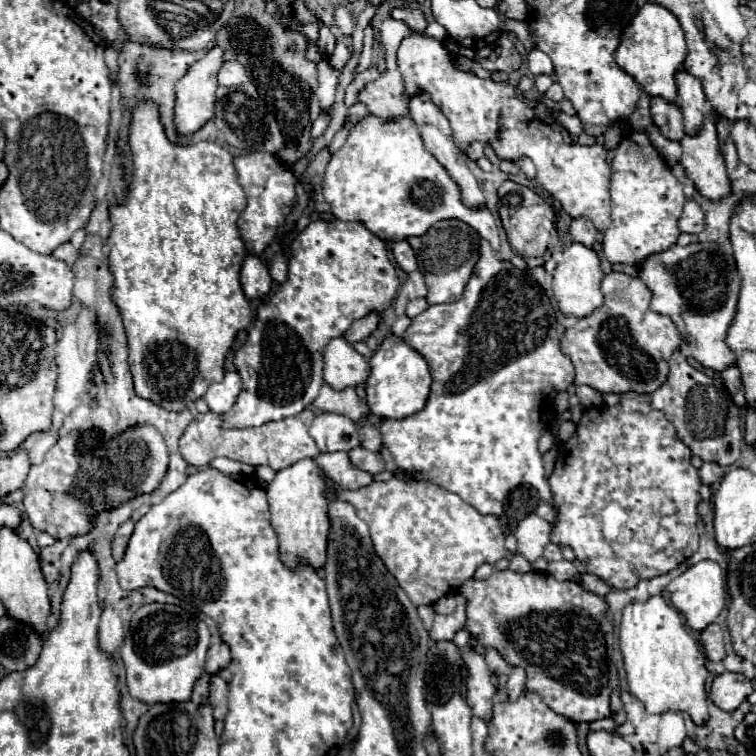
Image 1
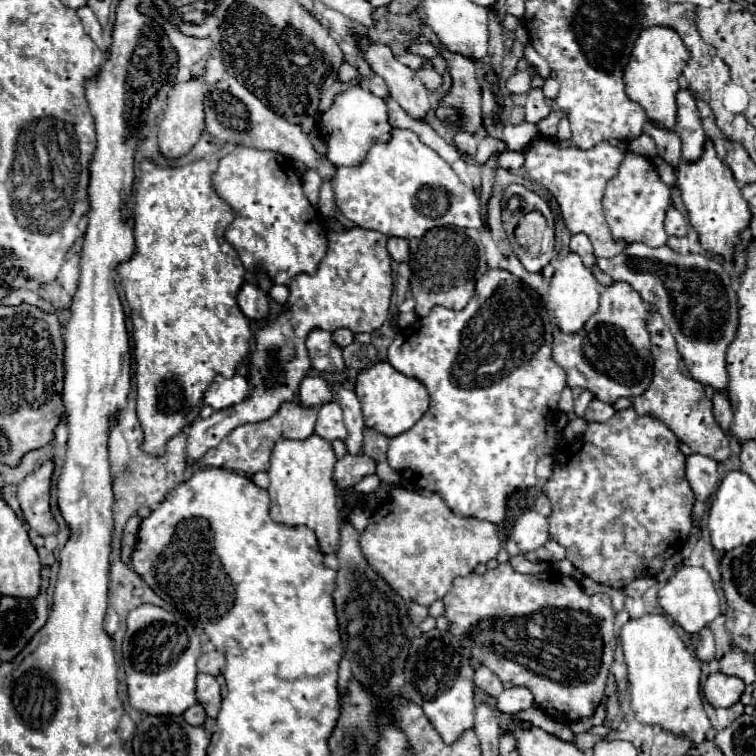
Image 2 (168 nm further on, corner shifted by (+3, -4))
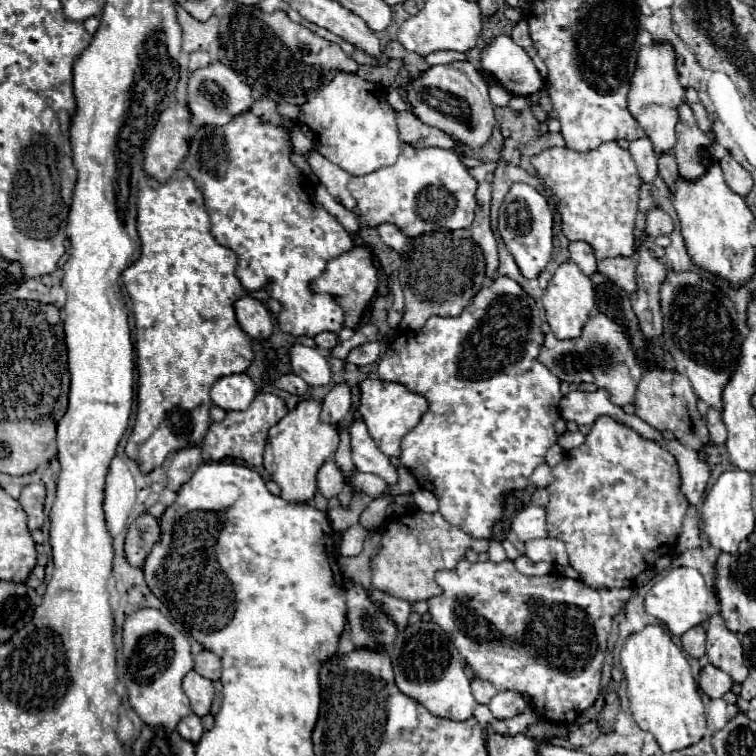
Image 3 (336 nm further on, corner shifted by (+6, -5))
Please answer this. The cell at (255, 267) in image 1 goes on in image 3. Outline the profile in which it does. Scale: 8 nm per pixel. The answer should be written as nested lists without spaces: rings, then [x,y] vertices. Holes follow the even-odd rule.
[[[246,294],[234,306],[236,318],[248,336],[268,338],[272,334],[272,314],[260,300]]]

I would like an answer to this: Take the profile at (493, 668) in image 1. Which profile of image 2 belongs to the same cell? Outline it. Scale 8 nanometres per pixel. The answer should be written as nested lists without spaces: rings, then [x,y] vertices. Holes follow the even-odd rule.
[[[479,667],[477,671],[475,671],[475,685],[479,687],[479,689],[483,689],[487,695],[491,695],[491,697],[499,697],[499,693],[503,691],[503,683],[499,681],[499,677],[493,673],[493,671],[489,671],[487,667]]]

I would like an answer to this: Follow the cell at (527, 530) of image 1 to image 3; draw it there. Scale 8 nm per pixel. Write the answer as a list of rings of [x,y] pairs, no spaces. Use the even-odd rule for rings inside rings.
[[[528,506],[524,508],[514,520],[512,520],[512,530],[518,536],[520,542],[536,540],[548,536],[546,532],[546,512],[540,506]]]

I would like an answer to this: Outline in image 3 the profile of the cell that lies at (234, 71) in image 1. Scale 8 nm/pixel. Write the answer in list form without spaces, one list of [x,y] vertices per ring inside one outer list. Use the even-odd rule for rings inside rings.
[[[192,52],[190,54],[190,62],[188,62],[190,70],[200,70],[210,64],[212,64],[212,56],[208,52]]]

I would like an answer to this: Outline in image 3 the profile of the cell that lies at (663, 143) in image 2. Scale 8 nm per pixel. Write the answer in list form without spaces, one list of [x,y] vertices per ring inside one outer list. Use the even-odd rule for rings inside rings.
[[[662,154],[658,158],[658,172],[660,176],[664,178],[666,186],[672,190],[674,188],[674,182],[678,178],[678,168],[676,168],[676,158],[672,154]]]

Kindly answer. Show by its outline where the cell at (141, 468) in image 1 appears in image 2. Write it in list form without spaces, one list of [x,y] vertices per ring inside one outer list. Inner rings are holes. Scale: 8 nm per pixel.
[[[47,461],[39,471],[27,475],[17,489],[17,497],[27,525],[43,537],[57,533],[57,523],[49,509],[51,473],[53,473],[53,463]]]

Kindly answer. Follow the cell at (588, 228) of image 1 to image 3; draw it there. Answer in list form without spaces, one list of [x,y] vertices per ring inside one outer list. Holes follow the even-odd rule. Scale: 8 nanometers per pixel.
[[[570,242],[570,258],[578,264],[578,268],[584,272],[584,274],[594,274],[596,272],[596,256],[590,248],[590,244],[586,242]]]

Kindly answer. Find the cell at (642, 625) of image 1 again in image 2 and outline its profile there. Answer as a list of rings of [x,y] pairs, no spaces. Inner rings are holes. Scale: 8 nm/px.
[[[645,615],[631,619],[621,629],[621,647],[629,669],[631,709],[639,723],[659,725],[675,737],[685,737],[693,745],[705,741],[711,727],[699,693],[701,667],[697,657],[683,645],[677,629],[665,615]]]

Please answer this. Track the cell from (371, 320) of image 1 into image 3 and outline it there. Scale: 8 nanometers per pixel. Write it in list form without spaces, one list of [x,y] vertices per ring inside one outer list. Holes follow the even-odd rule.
[[[324,332],[324,334],[318,334],[314,338],[314,342],[318,344],[318,348],[322,350],[332,350],[336,344],[338,344],[338,334],[336,332]]]

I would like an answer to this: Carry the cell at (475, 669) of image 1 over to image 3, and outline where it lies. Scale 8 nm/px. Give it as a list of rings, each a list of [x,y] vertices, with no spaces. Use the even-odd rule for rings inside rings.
[[[478,704],[476,706],[476,710],[474,710],[474,718],[480,722],[480,726],[482,726],[482,730],[486,732],[486,736],[484,736],[484,740],[488,740],[488,734],[490,734],[490,724],[492,724],[492,712],[488,710],[488,706],[484,706],[484,704]]]

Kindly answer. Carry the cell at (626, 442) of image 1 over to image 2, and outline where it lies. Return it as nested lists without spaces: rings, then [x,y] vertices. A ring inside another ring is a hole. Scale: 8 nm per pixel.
[[[633,407],[625,409],[625,411],[615,411],[615,415],[603,423],[589,423],[587,431],[583,437],[579,437],[577,441],[563,445],[557,449],[555,453],[555,463],[553,463],[553,475],[551,479],[545,483],[543,493],[551,499],[553,503],[553,513],[549,515],[549,533],[551,539],[555,539],[557,543],[561,543],[567,553],[567,559],[587,577],[591,577],[597,583],[615,587],[615,589],[623,589],[627,583],[631,583],[633,579],[637,579],[639,575],[657,575],[665,563],[665,559],[673,557],[685,543],[691,531],[691,511],[693,511],[693,503],[695,503],[695,495],[685,479],[685,455],[681,453],[679,445],[677,445],[677,437],[673,435],[671,429],[667,429],[661,421],[651,419],[651,417],[641,417],[635,413]]]

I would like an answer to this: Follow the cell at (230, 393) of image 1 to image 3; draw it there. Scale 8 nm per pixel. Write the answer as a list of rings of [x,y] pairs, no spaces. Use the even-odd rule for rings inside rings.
[[[230,374],[218,378],[210,388],[212,402],[230,412],[230,410],[246,410],[254,400],[258,388],[246,374]]]

